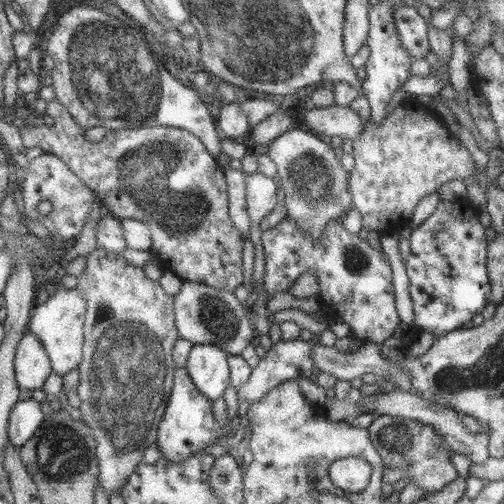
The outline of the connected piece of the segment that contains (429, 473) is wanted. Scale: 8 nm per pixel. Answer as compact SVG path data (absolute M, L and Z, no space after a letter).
M381 415L374 419L367 430L370 432L370 443L382 457L386 468L404 470L404 476L412 479L410 484L417 484L423 488L422 498L442 490L459 477L458 471L450 461L454 452L432 427L422 425L416 420Z

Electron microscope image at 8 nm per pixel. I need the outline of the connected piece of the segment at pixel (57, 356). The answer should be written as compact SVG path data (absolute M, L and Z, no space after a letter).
M62 286L55 292L55 295L42 305L36 305L31 322L31 331L35 332L44 341L48 352L51 354L51 360L55 372L62 377L72 370L80 367L82 361L82 348L84 348L87 320L87 299L83 297L80 289L69 289Z

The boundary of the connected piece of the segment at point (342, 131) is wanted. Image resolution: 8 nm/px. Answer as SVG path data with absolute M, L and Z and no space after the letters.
M330 105L327 107L314 107L314 109L305 109L304 125L310 125L312 130L317 132L323 132L326 136L340 136L343 140L354 140L363 133L365 129L365 123L356 111L351 107L345 107L340 105Z

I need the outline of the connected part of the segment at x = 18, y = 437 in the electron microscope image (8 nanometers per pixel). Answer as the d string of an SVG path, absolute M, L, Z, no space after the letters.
M31 398L22 400L12 414L10 437L12 443L24 447L39 434L40 428L47 422L42 402Z

